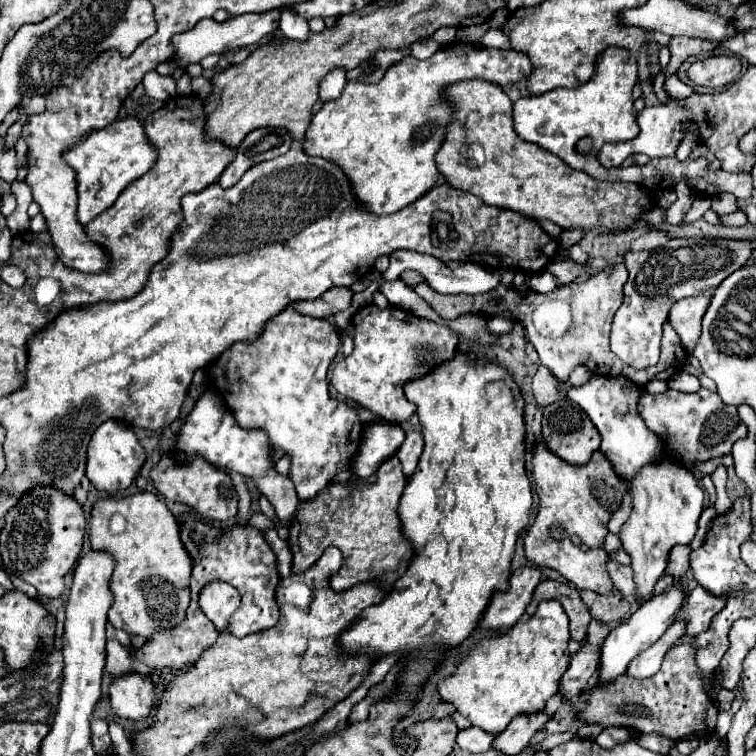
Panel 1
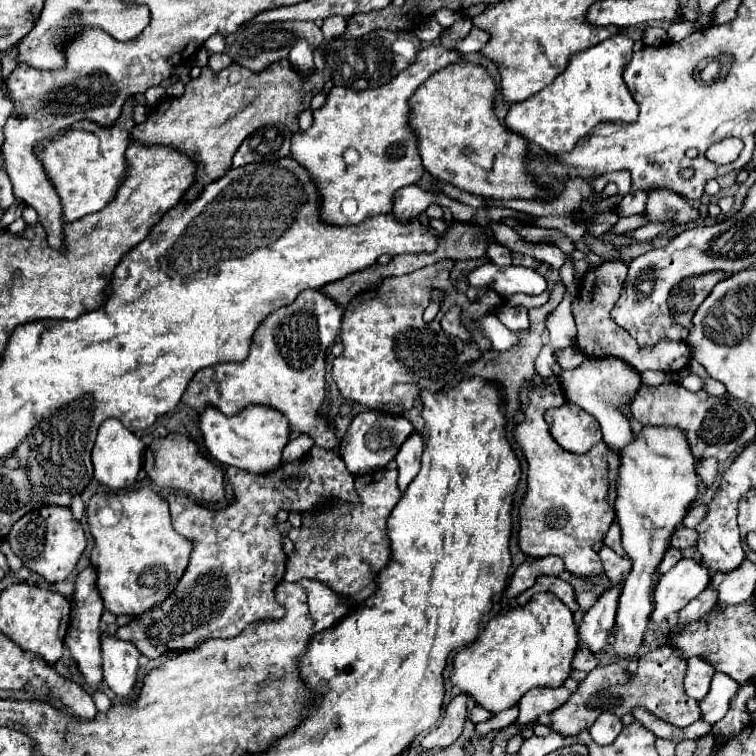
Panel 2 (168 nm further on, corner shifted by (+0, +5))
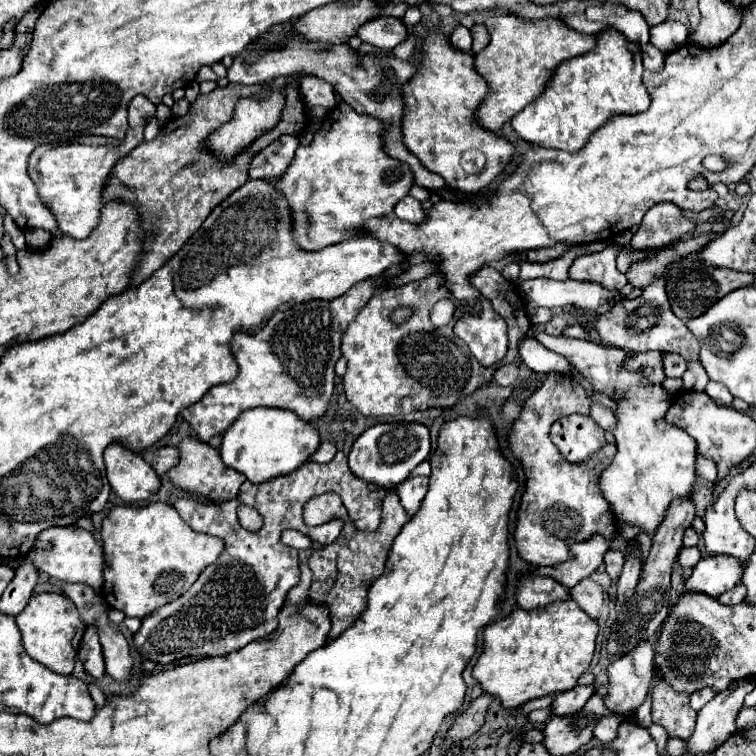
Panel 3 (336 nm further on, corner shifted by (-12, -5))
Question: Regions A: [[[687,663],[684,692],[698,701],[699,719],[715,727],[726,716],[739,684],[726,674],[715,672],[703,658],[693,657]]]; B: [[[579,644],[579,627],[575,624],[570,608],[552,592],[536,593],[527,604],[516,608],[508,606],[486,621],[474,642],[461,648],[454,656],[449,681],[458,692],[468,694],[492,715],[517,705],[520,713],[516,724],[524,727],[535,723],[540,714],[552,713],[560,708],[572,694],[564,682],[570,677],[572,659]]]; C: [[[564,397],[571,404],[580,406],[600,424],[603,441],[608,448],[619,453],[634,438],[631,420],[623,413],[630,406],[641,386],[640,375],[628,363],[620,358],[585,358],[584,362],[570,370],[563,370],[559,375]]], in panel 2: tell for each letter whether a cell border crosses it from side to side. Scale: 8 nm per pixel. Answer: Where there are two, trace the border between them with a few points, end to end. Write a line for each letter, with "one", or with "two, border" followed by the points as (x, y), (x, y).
A: two, border (715, 672), (711, 677), (707, 692), (699, 701)
B: two, border (563, 685), (531, 688), (517, 702), (517, 705)
C: one

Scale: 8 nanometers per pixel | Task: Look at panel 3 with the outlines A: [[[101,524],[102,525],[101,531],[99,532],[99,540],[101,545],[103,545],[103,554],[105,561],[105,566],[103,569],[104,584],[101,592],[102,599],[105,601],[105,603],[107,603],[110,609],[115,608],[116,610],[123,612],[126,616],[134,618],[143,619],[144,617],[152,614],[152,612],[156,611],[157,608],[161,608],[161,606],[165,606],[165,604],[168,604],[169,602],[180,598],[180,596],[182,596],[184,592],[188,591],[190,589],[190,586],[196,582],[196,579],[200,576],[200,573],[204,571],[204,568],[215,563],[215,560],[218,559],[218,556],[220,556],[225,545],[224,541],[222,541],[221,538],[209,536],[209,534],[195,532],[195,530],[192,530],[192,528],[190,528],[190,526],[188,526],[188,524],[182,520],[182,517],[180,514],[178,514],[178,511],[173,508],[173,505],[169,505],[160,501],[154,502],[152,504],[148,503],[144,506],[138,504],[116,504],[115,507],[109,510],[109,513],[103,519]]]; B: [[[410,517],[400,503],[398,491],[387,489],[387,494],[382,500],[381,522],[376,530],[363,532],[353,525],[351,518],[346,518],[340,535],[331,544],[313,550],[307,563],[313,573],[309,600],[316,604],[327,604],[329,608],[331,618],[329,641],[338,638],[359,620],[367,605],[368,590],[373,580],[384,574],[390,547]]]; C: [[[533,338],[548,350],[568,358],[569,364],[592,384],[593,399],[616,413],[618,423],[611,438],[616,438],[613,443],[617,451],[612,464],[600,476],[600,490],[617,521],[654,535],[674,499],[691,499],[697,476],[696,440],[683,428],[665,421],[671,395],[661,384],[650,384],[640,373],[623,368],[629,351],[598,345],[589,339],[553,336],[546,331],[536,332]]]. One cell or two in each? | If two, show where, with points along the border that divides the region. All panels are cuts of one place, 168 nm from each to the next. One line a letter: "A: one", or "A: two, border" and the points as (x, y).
A: one
B: one
C: one

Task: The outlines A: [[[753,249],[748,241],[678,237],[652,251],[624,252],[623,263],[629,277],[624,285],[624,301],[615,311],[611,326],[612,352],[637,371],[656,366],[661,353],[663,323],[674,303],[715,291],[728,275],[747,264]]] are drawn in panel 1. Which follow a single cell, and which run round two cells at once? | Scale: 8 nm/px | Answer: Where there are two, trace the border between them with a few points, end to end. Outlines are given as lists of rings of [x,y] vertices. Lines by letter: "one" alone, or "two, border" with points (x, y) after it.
A: one

